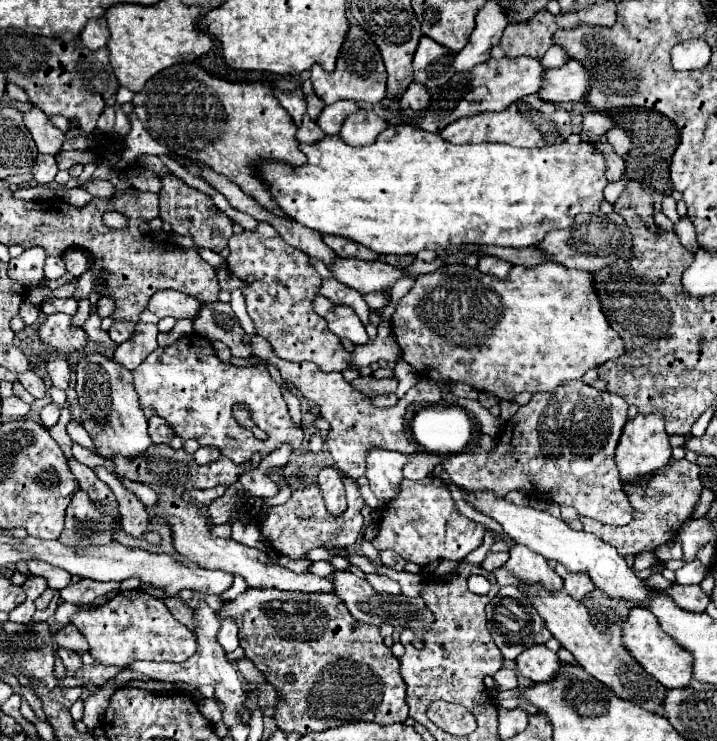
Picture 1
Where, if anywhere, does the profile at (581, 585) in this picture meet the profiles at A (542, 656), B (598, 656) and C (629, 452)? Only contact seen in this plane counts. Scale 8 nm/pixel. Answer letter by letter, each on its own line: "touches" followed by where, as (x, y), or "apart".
A: apart
B: touches (574, 597)
C: apart

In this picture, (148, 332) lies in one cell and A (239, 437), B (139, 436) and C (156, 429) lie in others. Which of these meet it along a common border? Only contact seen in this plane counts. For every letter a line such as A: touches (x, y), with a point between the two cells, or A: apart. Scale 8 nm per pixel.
A: touches (145, 359)
B: touches (121, 364)
C: apart

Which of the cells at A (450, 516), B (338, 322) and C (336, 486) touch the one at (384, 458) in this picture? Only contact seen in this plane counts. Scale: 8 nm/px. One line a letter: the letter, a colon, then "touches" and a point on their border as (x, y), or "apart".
A: touches (398, 493)
B: apart
C: apart

